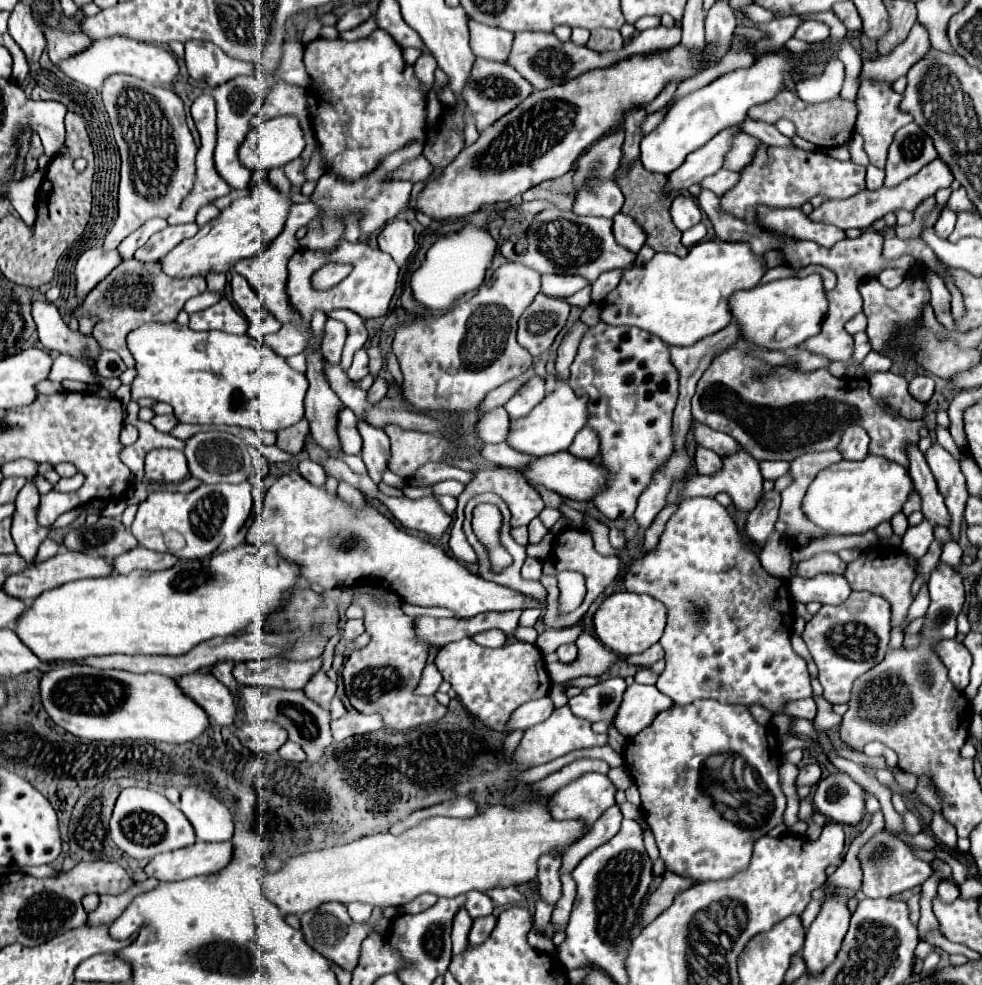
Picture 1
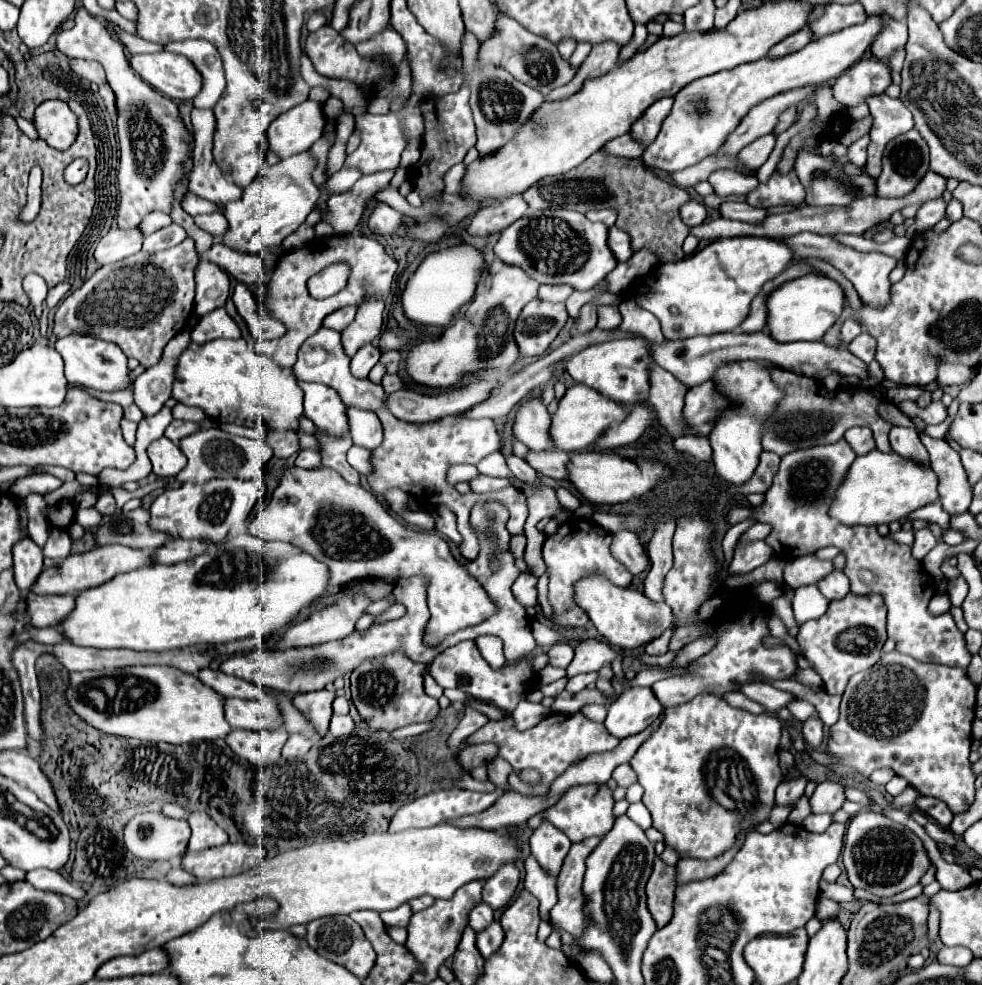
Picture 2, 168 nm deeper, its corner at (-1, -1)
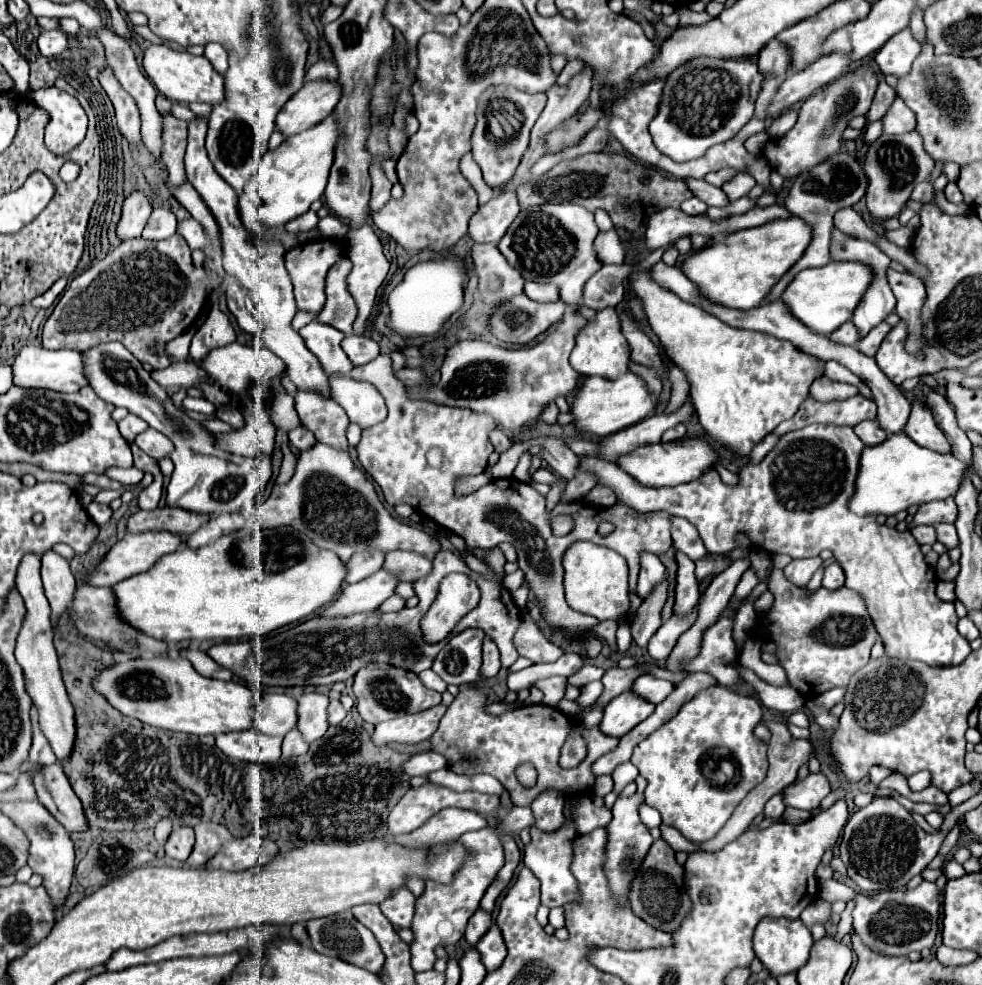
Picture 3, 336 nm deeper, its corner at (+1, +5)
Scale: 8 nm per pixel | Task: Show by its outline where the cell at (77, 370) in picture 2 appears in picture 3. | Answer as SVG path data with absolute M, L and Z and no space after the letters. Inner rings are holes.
M109 341L95 345L81 353L87 381L91 389L103 401L115 407L127 407L131 413L139 415L149 423L149 427L167 435L175 451L171 453L171 461L175 463L175 471L167 485L167 507L187 509L191 513L201 515L217 515L217 513L235 513L241 509L243 501L249 497L257 497L259 491L271 479L271 457L257 459L241 459L231 455L221 455L213 447L213 437L185 413L175 409L173 401L167 397L165 389L159 387L149 373L141 367L141 363L127 351L121 343ZM213 453L213 455L209 455Z

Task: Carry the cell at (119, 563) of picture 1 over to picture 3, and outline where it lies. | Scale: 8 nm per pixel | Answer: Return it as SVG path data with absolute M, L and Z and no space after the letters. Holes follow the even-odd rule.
M233 513L233 515L213 515L195 533L185 537L185 547L199 549L203 545L209 545L209 543L217 541L219 537L223 537L227 533L237 531L243 525L245 525L245 519L239 513Z

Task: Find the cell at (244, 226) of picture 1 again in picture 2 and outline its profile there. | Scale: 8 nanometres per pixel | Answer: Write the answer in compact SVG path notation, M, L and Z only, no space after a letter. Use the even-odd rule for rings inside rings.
M311 151L281 159L277 165L265 163L257 179L243 189L243 197L227 205L225 217L229 221L229 233L223 237L223 243L231 249L255 255L273 245L281 245L281 241L305 221L321 197L321 189L311 179L315 165L317 161Z

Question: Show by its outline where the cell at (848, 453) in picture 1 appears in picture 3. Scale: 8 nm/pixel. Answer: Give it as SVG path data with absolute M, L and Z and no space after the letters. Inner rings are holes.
M861 421L855 425L855 433L859 439L863 439L865 445L879 445L887 437L887 433L875 421Z

